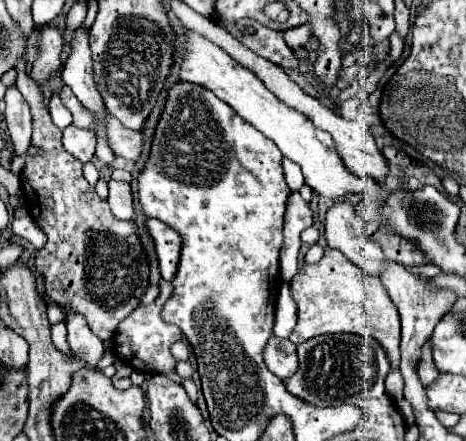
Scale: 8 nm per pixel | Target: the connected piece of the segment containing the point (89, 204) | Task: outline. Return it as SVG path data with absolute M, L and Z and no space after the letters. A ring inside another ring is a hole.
M19 60L17 64L17 90L31 106L33 146L41 150L39 154L29 156L25 160L25 168L21 172L25 208L29 216L37 222L37 226L47 234L47 244L35 256L35 268L45 278L45 294L49 296L49 300L57 302L63 308L73 308L81 312L87 318L89 328L101 340L109 340L115 334L117 324L139 306L139 300L149 286L149 260L143 252L139 232L133 222L117 220L111 214L107 200L99 198L95 188L85 180L83 164L77 158L73 158L69 152L65 152L61 144L61 130L51 122L49 108L41 88L27 76L25 60Z

